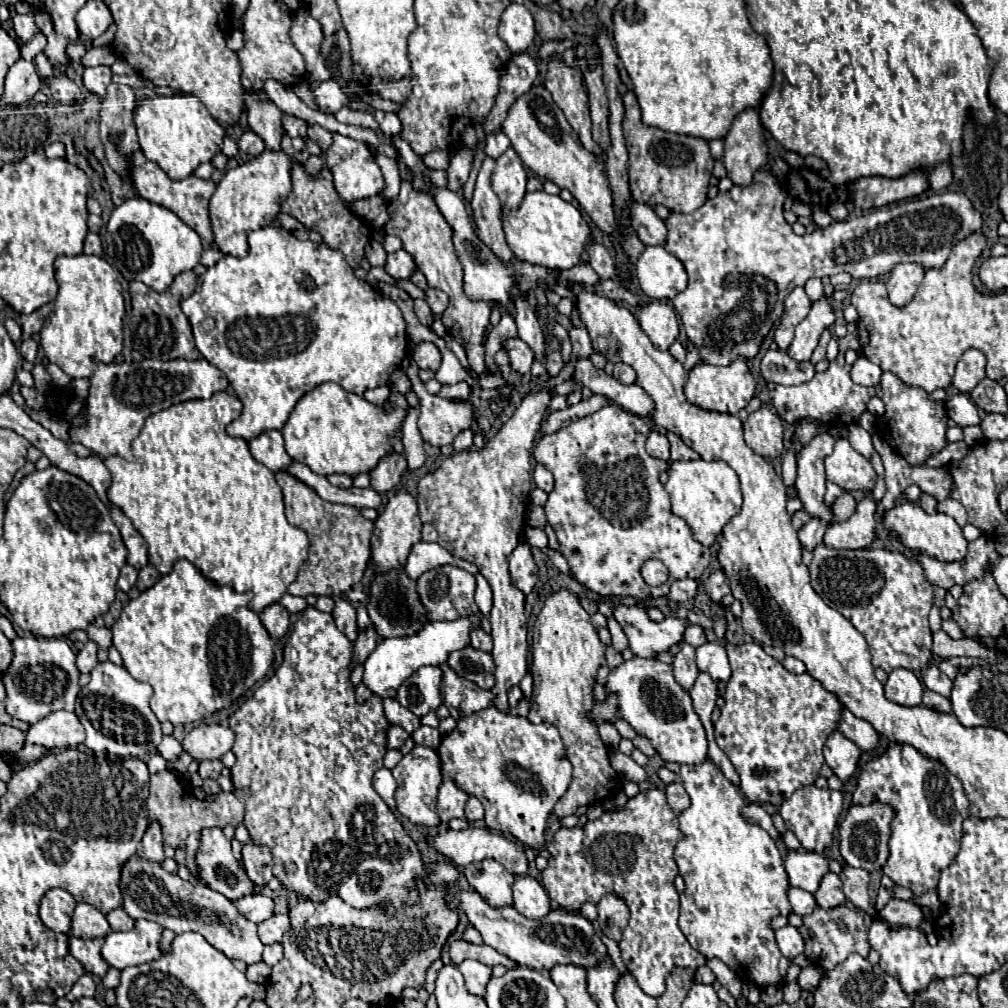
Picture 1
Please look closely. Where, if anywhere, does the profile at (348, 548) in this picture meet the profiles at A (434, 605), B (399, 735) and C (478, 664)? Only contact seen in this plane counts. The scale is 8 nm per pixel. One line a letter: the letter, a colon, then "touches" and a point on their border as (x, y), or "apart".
A: apart
B: apart
C: apart

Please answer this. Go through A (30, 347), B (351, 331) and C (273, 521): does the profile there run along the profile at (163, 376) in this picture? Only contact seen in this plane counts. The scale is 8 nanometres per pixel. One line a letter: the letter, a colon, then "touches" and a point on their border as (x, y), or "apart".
A: apart
B: touches (217, 368)
C: touches (154, 414)

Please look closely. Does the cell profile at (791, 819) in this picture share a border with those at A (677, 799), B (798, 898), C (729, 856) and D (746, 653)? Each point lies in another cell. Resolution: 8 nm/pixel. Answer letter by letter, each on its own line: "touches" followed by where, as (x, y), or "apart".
A: apart
B: apart
C: apart
D: touches (793, 792)

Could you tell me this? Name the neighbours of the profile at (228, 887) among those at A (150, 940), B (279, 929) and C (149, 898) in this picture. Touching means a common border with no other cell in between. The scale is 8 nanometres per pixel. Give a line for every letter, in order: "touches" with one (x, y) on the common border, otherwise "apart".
A: apart
B: apart
C: touches (215, 890)

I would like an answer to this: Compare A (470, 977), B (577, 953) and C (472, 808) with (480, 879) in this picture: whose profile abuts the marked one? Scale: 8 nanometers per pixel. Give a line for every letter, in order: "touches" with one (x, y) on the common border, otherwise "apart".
A: apart
B: touches (487, 900)
C: apart

